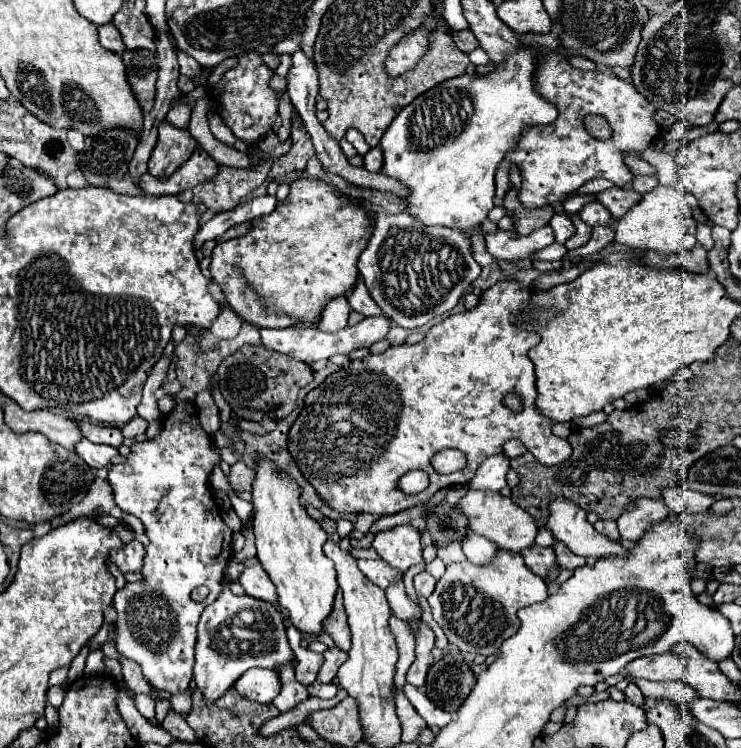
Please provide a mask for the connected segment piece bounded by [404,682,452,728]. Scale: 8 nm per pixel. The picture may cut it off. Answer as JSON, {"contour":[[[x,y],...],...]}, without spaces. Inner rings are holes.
{"contour":[[[404,684],[404,696],[410,700],[410,704],[416,708],[416,712],[424,718],[424,722],[430,726],[430,728],[442,728],[442,726],[446,726],[448,722],[450,722],[450,714],[448,712],[444,712],[444,710],[440,710],[440,708],[436,708],[428,698],[426,698],[426,694],[424,692],[420,692],[416,686],[412,686],[412,684]]]}

